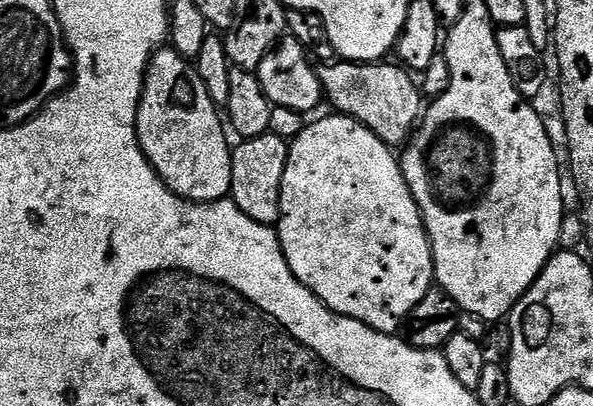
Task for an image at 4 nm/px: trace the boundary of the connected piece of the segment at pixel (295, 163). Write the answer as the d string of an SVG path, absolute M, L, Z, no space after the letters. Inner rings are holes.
M330 113L327 119L307 122L306 128L289 144L288 161L284 165L284 181L280 189L280 213L276 230L282 246L284 257L288 261L288 269L319 299L329 311L338 315L346 315L349 319L368 325L373 331L382 331L386 335L394 335L397 327L407 322L416 305L424 301L431 287L435 286L434 254L430 248L430 239L426 235L426 227L422 223L422 214L408 189L402 176L402 164L399 156L376 133L369 131L363 123L350 119L346 115Z

